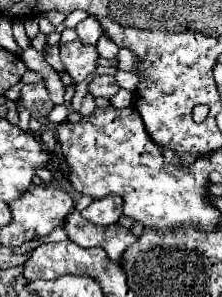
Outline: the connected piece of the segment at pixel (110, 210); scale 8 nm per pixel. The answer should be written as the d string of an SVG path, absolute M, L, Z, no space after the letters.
M109 195L103 199L95 199L85 211L81 211L81 215L101 227L109 227L109 225L117 225L119 217L123 215L123 199L119 195Z

